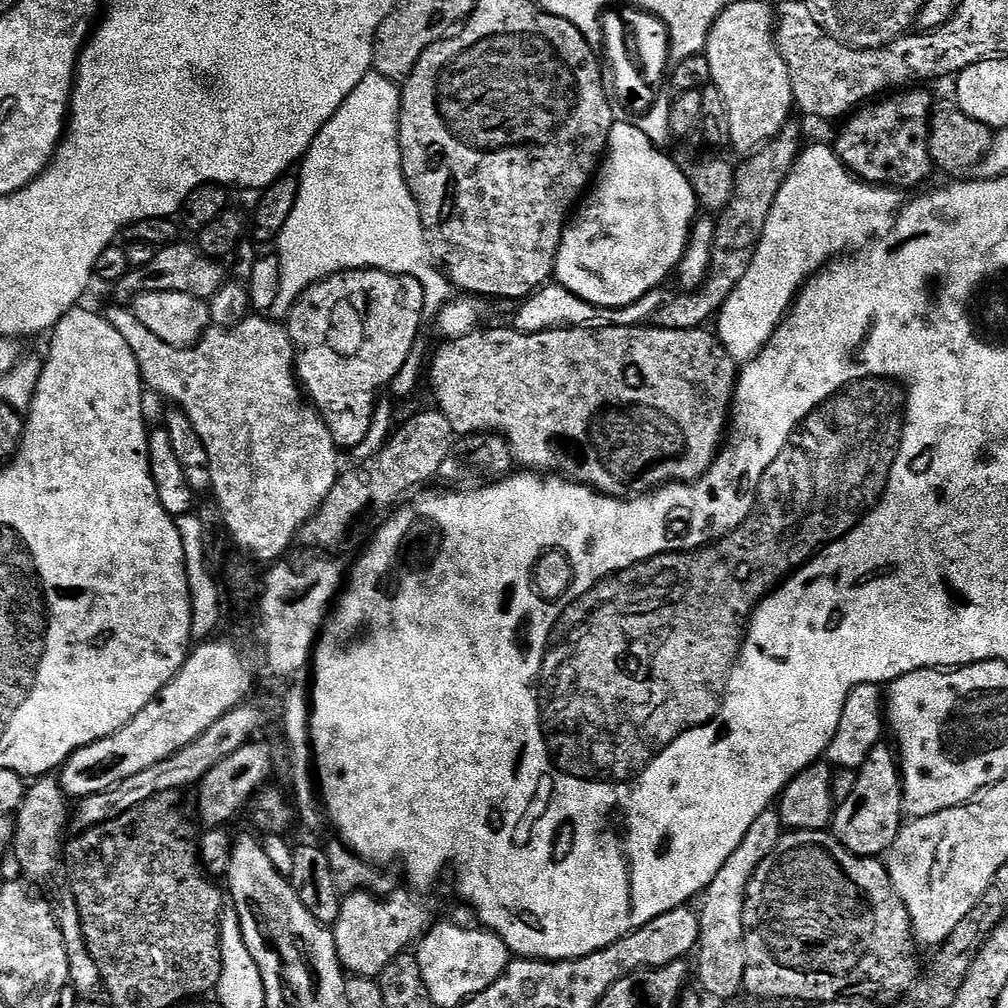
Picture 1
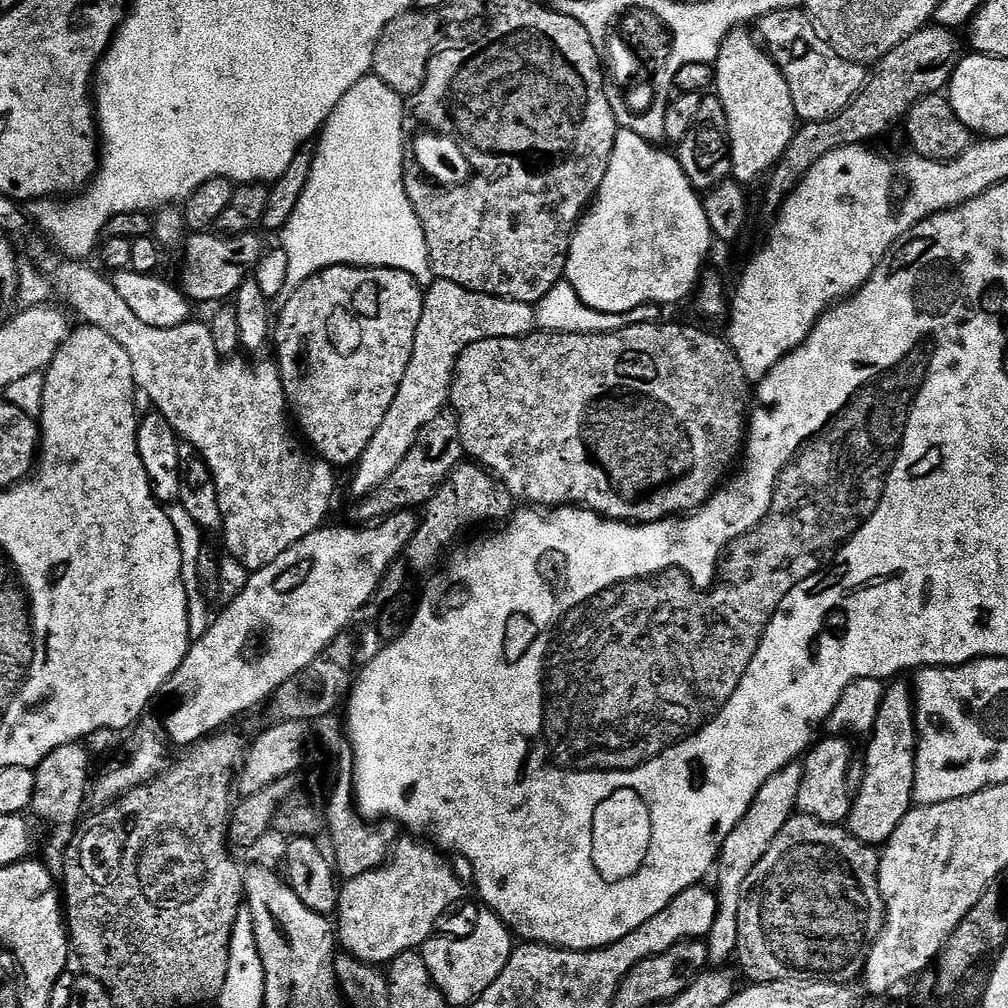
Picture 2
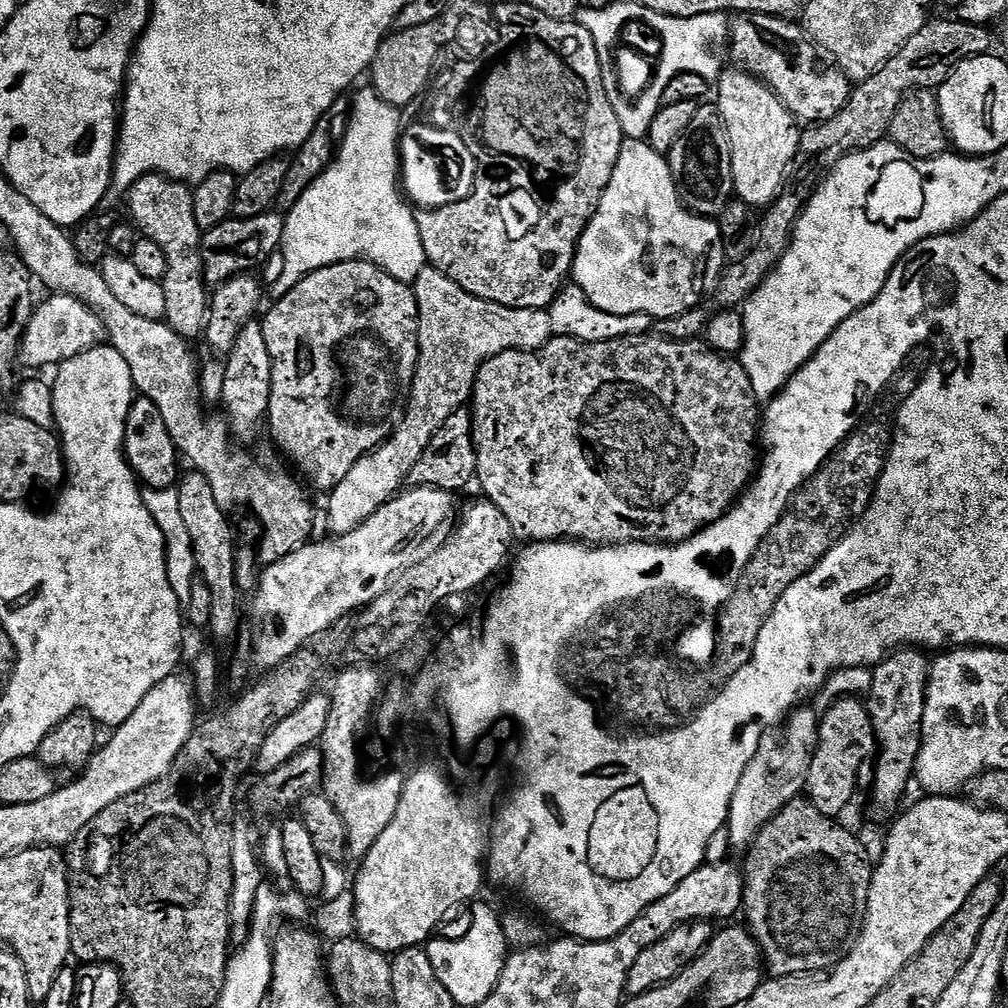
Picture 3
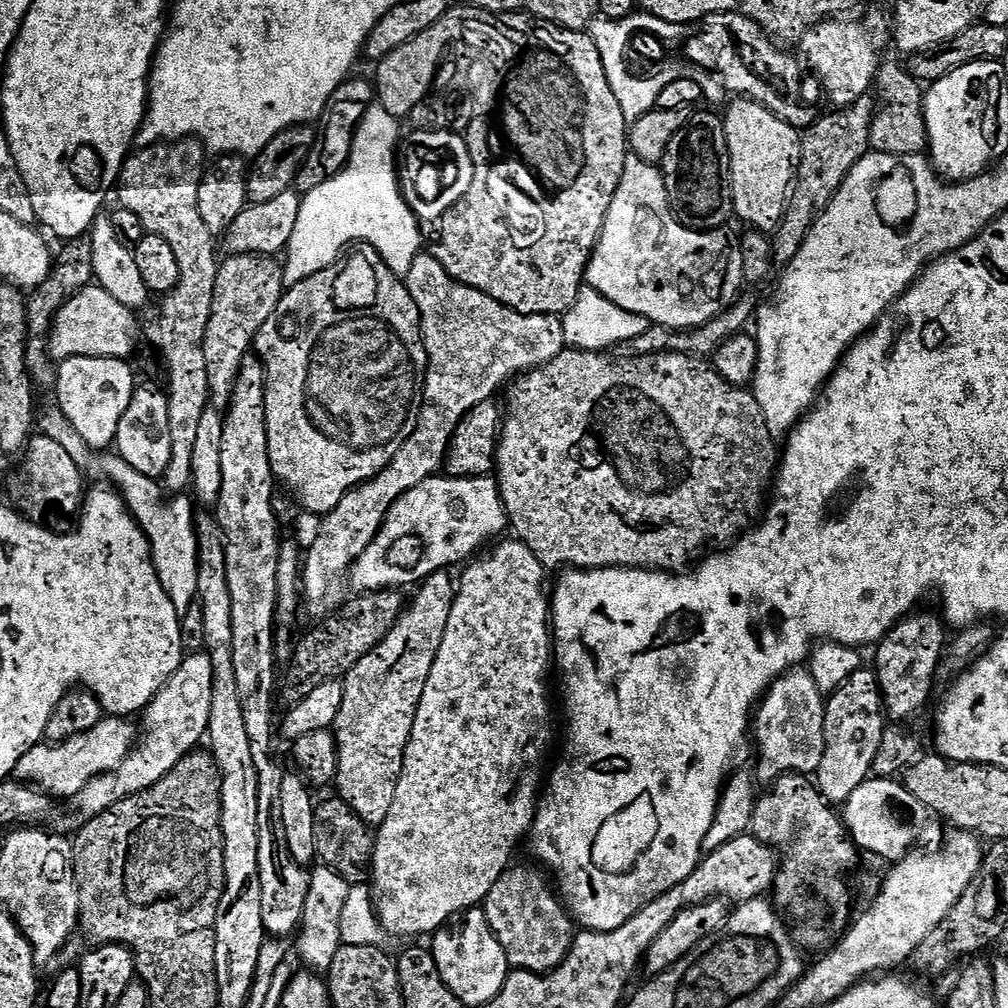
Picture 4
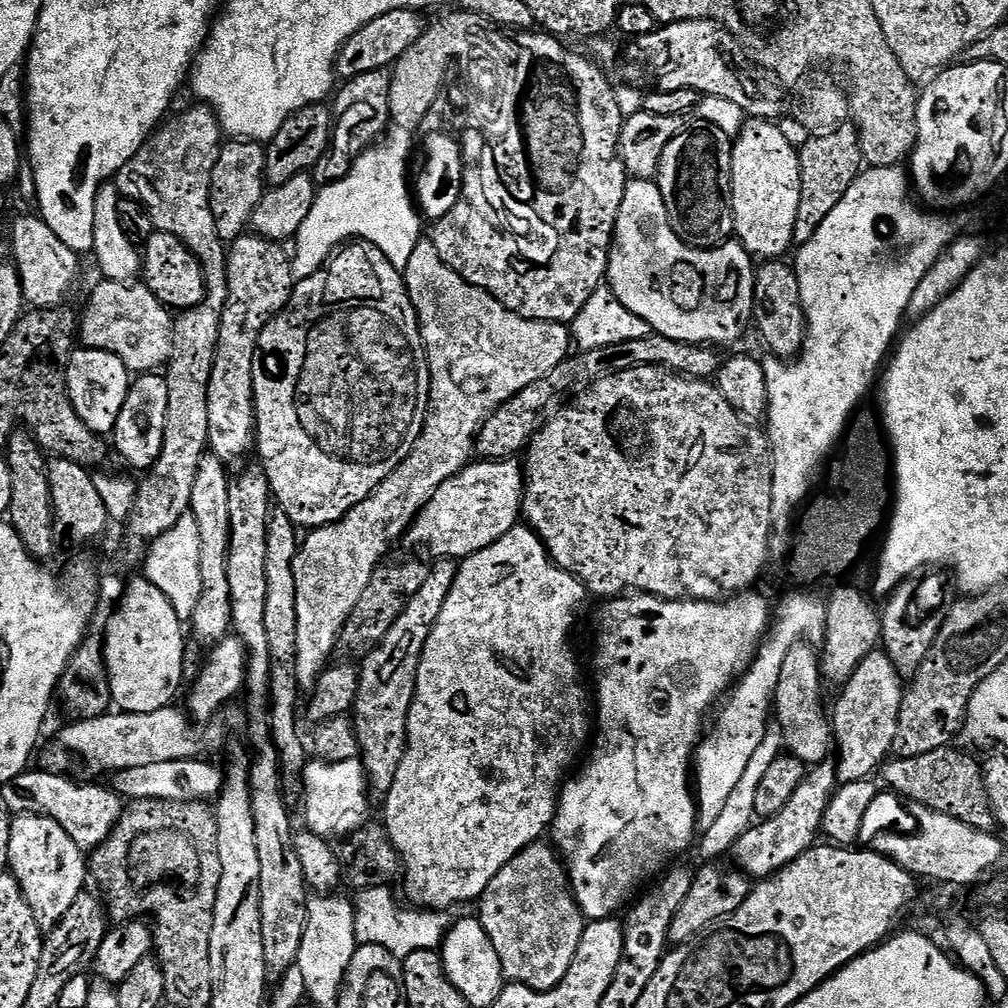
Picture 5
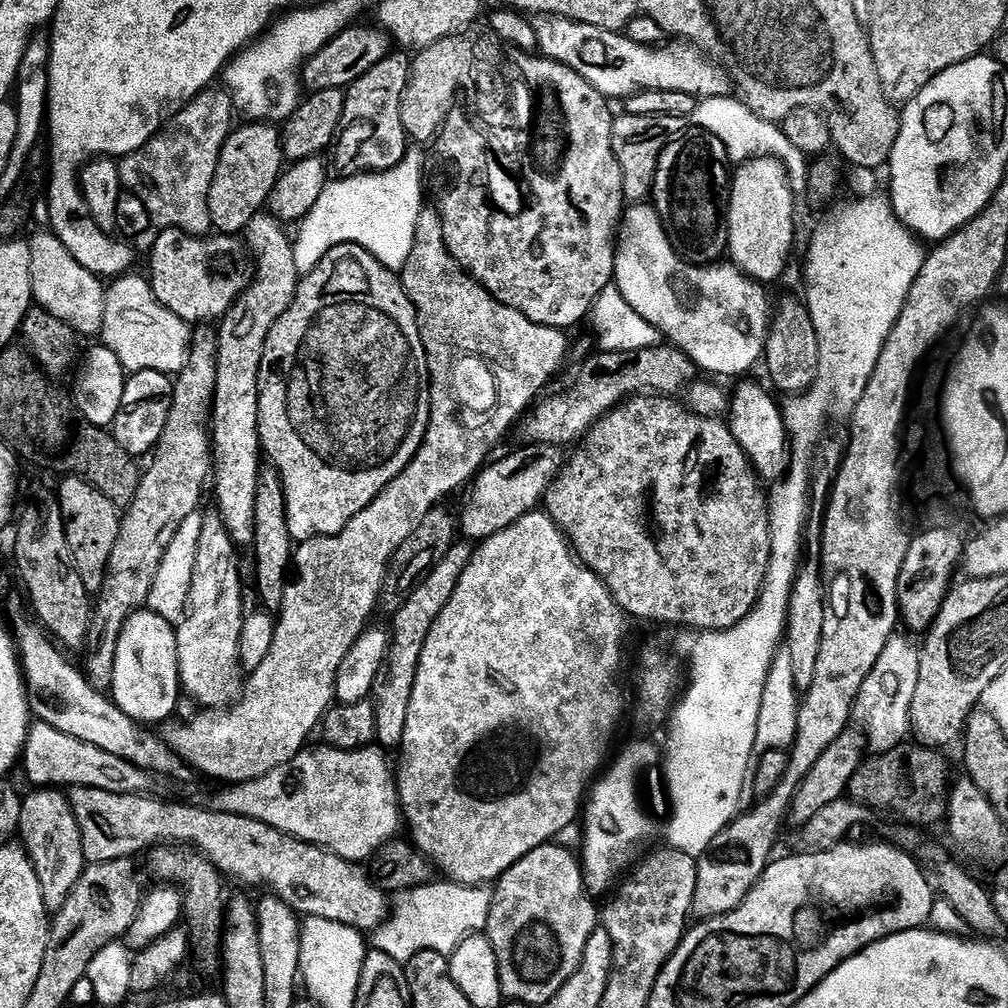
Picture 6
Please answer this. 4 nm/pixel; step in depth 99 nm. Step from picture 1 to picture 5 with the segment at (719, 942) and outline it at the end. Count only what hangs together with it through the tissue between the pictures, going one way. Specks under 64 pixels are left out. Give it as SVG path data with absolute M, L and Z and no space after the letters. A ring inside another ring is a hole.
M805 642L792 646L782 662L778 686L775 688L774 720L782 733L785 749L806 766L825 763L834 748L831 721L827 718L825 709L823 712L819 705L820 684L822 685L822 666L817 651Z

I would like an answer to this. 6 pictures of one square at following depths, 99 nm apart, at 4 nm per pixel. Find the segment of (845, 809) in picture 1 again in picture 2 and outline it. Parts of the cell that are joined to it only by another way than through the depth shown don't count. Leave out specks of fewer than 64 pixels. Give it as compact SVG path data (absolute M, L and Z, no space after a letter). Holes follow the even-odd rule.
M892 682L885 687L878 709L878 718L870 733L868 749L862 753L866 782L852 801L846 827L854 838L863 844L883 846L898 830L902 818L914 807L914 782L916 781L916 714L914 692L911 687Z

